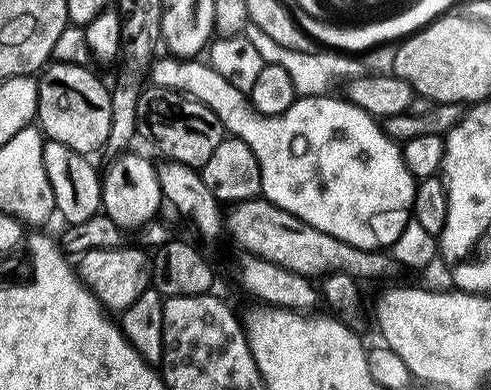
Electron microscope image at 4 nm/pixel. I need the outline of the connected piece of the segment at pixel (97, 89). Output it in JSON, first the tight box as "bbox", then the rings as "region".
{"bbox":[35,62,111,154],"region":[[[81,62],[50,63],[40,73],[37,80],[37,93],[39,94],[39,102],[37,103],[35,120],[48,139],[63,142],[63,146],[82,154],[94,154],[93,152],[102,151],[105,148],[109,137],[109,119],[111,118],[110,89],[107,84],[105,88],[104,82],[95,73],[88,72]]]}

